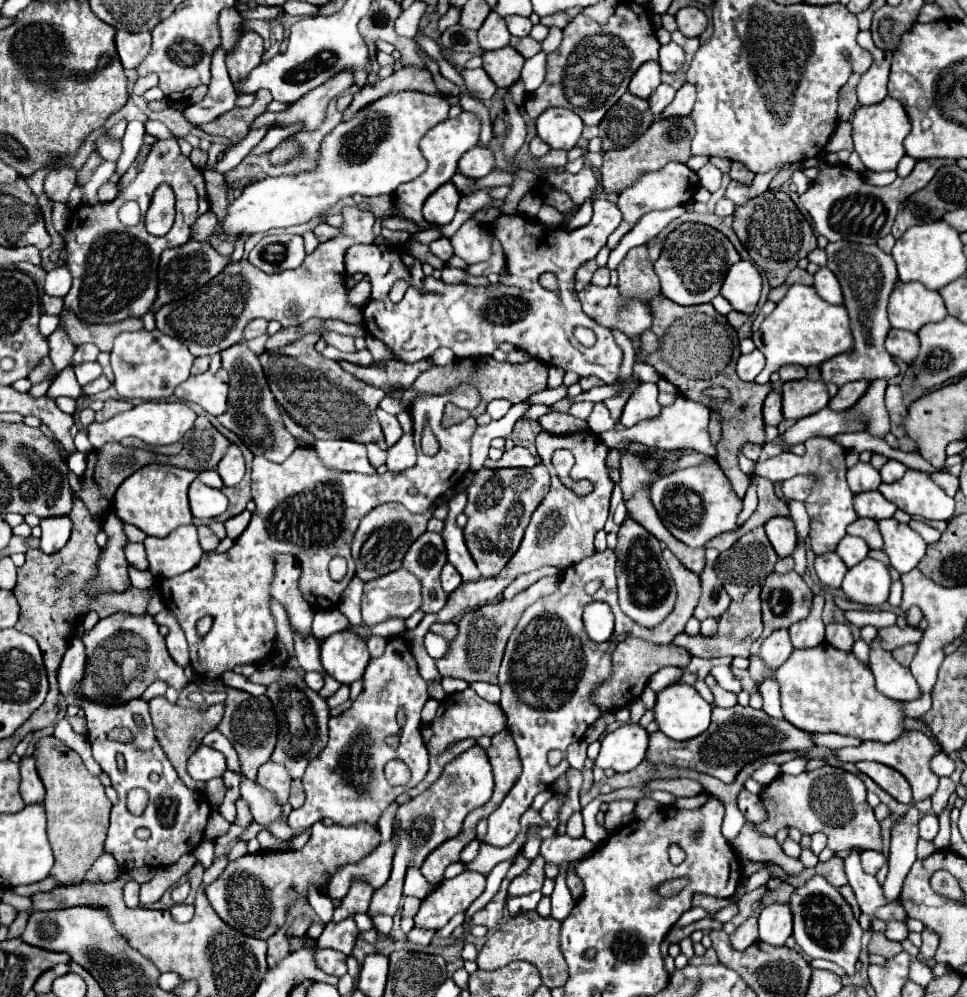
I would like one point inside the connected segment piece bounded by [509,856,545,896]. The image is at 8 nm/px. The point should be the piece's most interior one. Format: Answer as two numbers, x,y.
532,879

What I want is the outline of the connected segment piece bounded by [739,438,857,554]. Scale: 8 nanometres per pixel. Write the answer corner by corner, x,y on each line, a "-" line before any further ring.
809,438
805,442
805,456
795,456
791,452
781,452
779,456
763,462
763,464
755,464
751,460
747,460
743,454
739,456
739,468
749,474
755,472
757,476
765,476
769,480
787,480
789,472
817,472
817,482
813,486
811,496
805,500
807,504
807,512
811,516
811,548
815,554
825,554
825,552
833,552
837,548
837,542
845,536
845,530
851,522
857,520
857,514
853,510
853,492
847,486
845,480
845,450
835,444
829,438

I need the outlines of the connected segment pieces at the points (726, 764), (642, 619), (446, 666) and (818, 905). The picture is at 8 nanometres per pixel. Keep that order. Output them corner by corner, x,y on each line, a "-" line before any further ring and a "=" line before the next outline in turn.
731,706
731,708
715,708
713,710
713,730
703,732
699,738
691,738
687,742
675,742
667,738
663,732
649,734
647,760
655,766
675,766
675,768
691,768
697,772
705,772
723,782
731,782
737,772
757,756
767,756
783,750
807,750
813,742
807,732
791,726
787,720
769,718
763,710
753,710
751,706
=
627,520
623,522
619,530
619,542
617,542
615,552
617,552
617,564
623,566
623,570
617,570
621,610
641,626
647,626
647,628
657,626
671,614
675,606
675,598
677,598
677,588
661,556
659,540
651,536
639,524
=
547,576
547,578
541,578
539,582
535,582
533,586
529,586
527,590
519,592
513,600
491,602
491,604
485,604
477,610
463,614
463,618
457,624
459,636
451,642
449,652
441,660
437,660
437,668
439,668
441,676
453,676
453,678
461,678
465,682
483,680
483,682
497,684
497,672
499,672
499,664
501,664
501,658
505,652
507,638
511,636
513,628
517,626
523,610
527,606
531,606
533,602
537,602
539,598
543,598
543,594
553,594
557,590
557,586
559,586
559,578
=
813,876
803,888
797,888
791,896
791,912
793,912
793,936
801,950
811,958
823,958
839,964
847,976
855,974
855,964
861,954
861,934
857,918
853,916
851,906
839,894
835,886
831,886
823,876

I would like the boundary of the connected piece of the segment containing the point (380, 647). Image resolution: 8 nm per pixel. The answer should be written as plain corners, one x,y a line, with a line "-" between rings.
371,636
371,638
367,640
367,648
369,648
371,658
381,656
383,650
385,650
385,644
387,644
387,638
383,638
383,636

